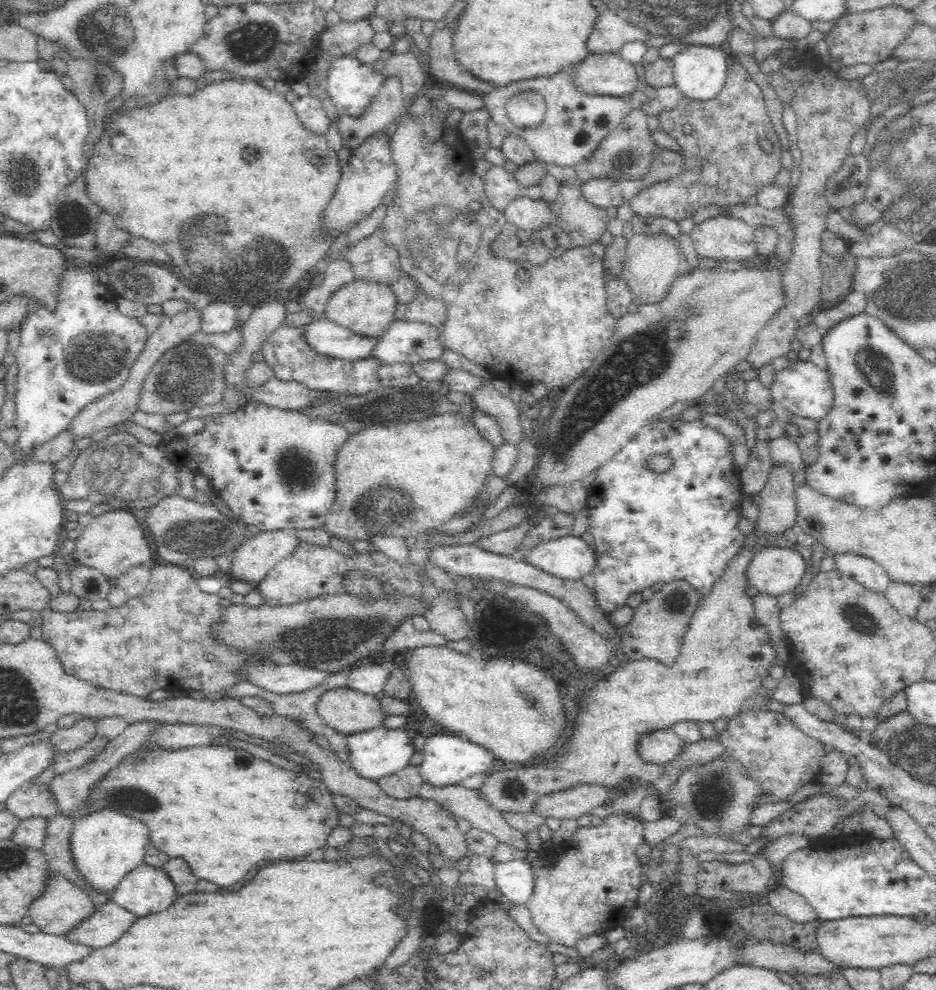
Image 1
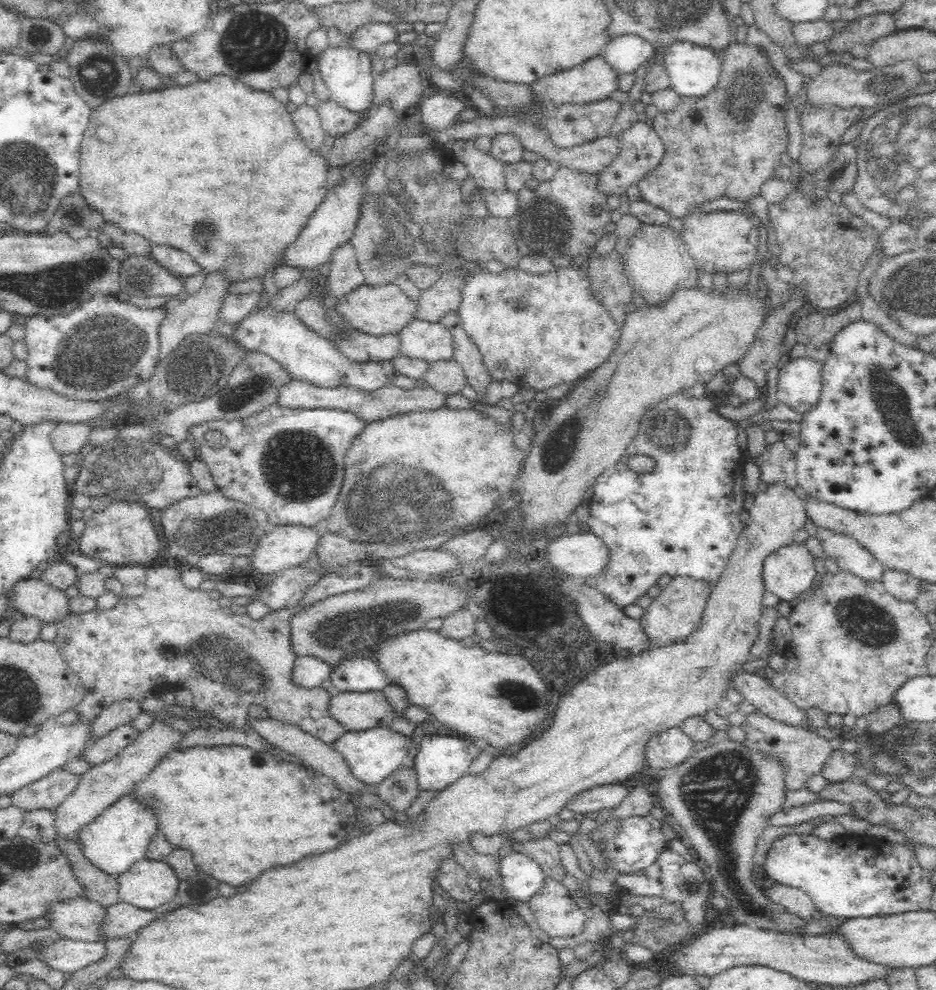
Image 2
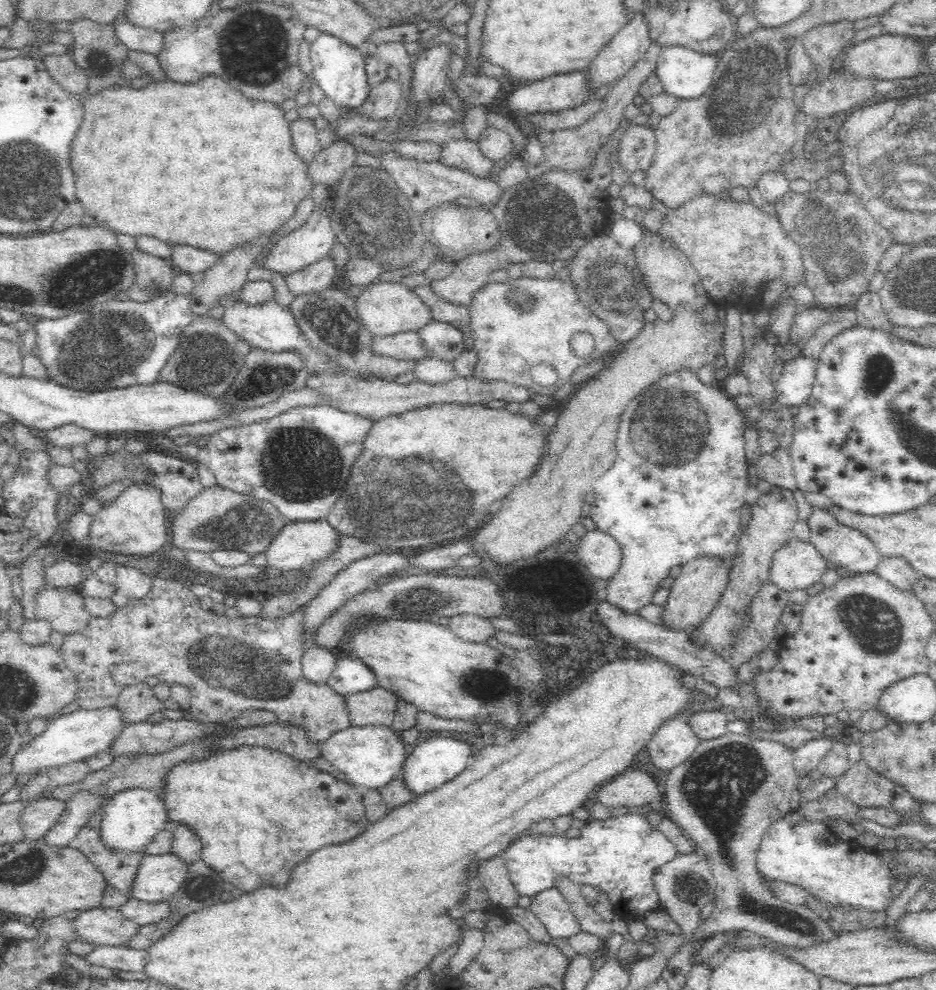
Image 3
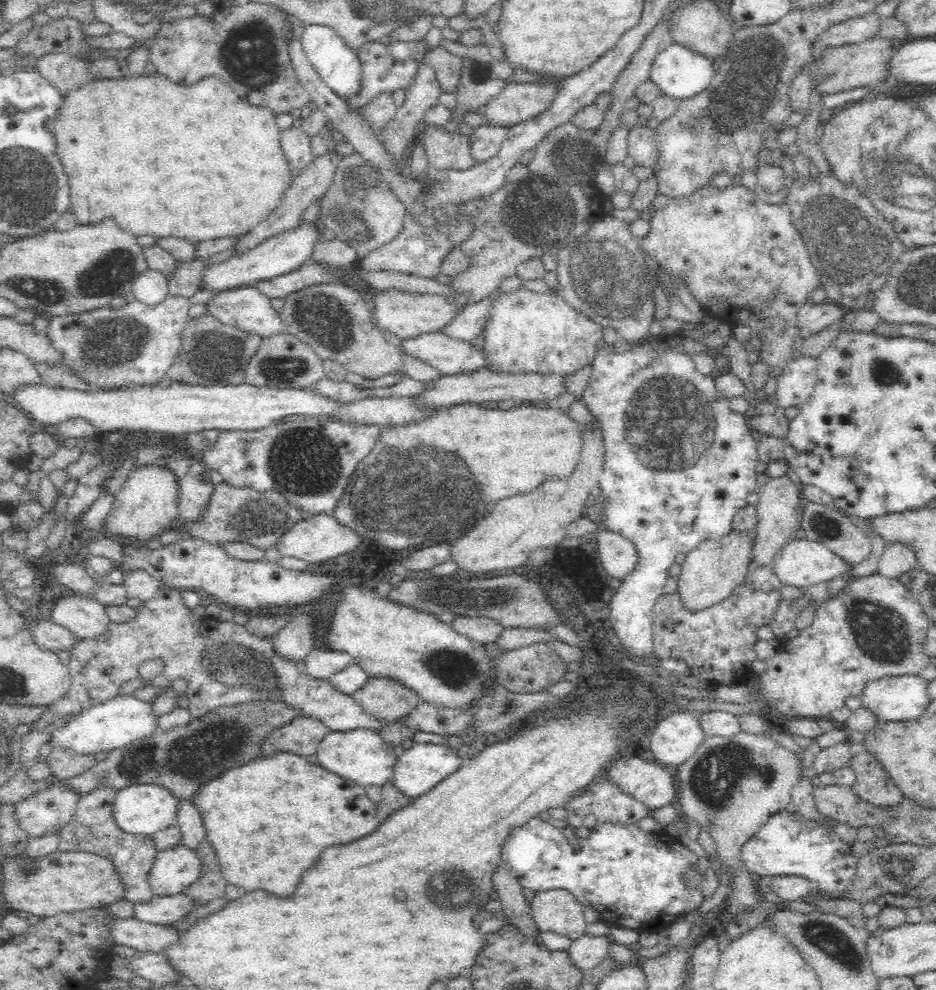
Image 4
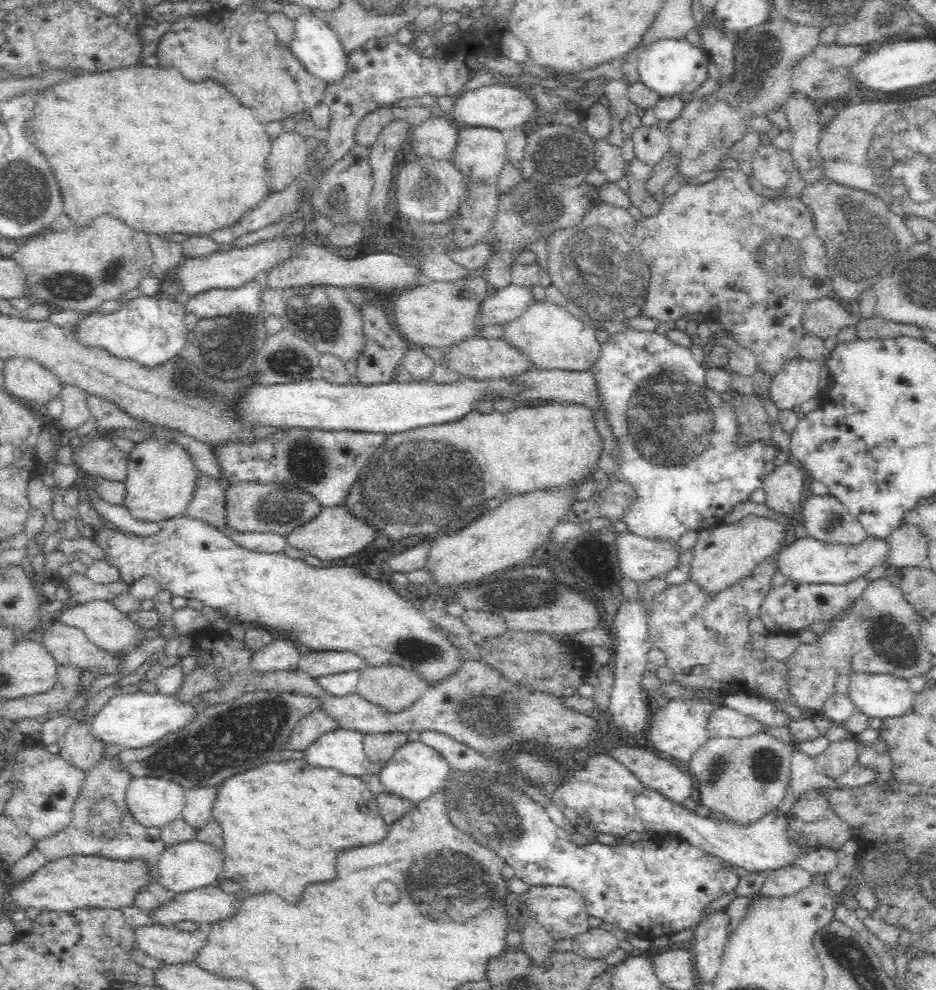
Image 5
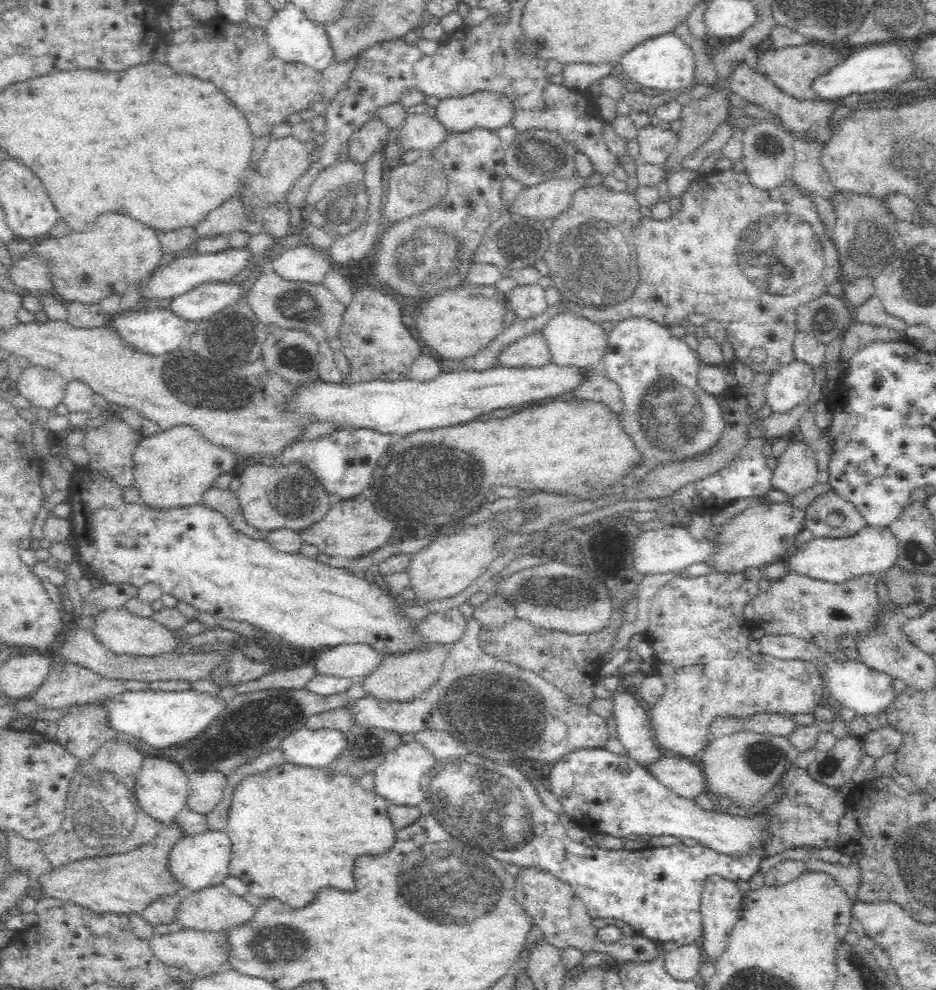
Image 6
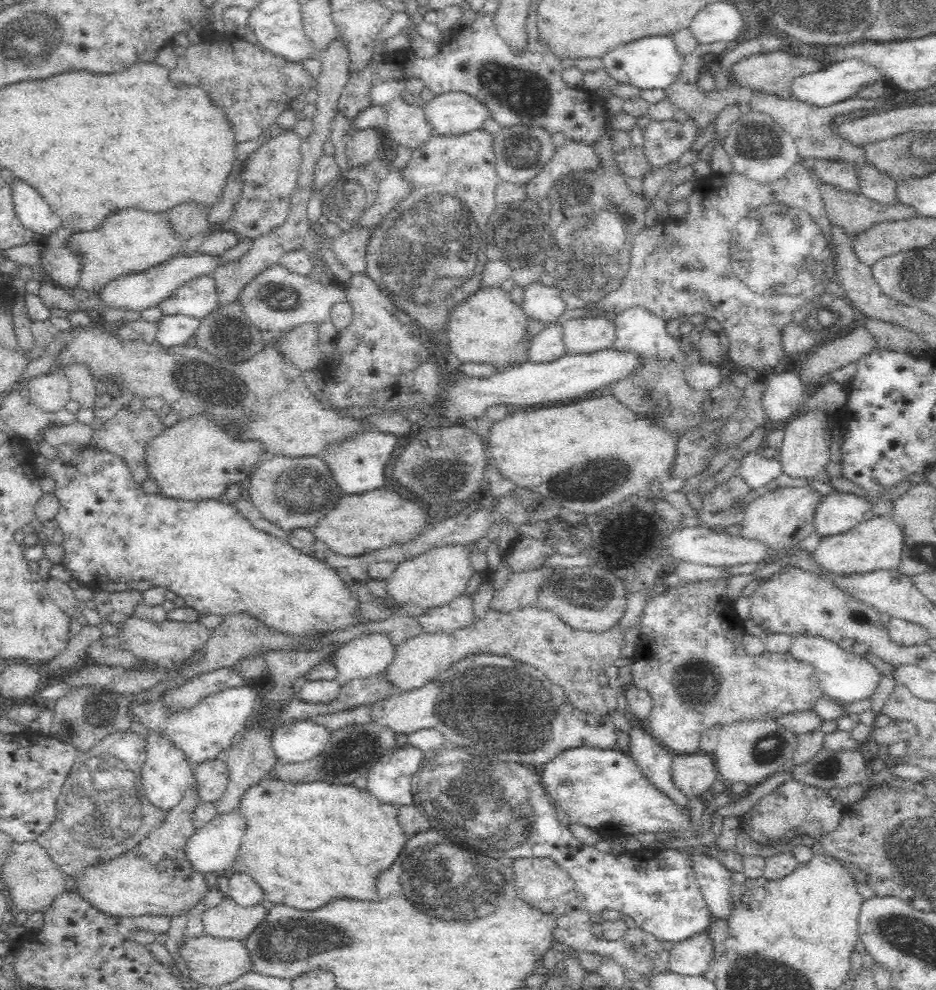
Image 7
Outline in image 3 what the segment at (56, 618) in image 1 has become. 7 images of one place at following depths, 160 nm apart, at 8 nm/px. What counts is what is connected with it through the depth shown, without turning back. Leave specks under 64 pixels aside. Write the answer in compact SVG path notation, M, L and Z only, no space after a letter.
M154 578L153 588L150 594L144 596L142 599L130 598L130 602L119 608L111 618L94 617L90 625L83 630L83 632L64 636L63 645L60 648L61 656L68 665L68 668L73 672L75 683L77 686L75 700L78 706L83 710L94 710L94 708L106 708L116 705L120 693L129 685L136 683L144 683L148 676L157 677L160 681L171 684L181 684L188 688L190 693L190 712L194 721L210 724L210 723L224 723L228 720L234 720L238 714L242 714L247 708L252 710L268 710L278 716L278 722L281 724L288 724L290 726L302 726L308 731L308 735L314 738L321 744L334 732L350 728L351 713L346 705L346 696L334 692L327 681L314 682L308 680L303 673L302 659L305 649L300 641L299 622L304 616L304 609L296 612L296 615L285 617L284 619L269 619L262 620L258 616L254 617L238 617L237 619L229 619L225 615L219 616L209 609L209 606L196 598L190 590L190 584L184 579L162 579Z

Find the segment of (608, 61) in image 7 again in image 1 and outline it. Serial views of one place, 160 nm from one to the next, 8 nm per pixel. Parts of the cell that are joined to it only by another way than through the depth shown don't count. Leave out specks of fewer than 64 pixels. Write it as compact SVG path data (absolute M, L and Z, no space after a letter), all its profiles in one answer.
M686 45L672 59L674 86L695 101L712 100L726 78L726 59L719 47Z

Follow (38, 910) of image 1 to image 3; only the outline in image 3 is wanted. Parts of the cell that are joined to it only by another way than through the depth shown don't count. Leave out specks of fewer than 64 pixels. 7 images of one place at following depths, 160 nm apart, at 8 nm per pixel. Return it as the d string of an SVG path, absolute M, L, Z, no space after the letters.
M96 906L76 913L74 927L82 933L84 942L120 946L140 932L140 924L126 918L120 910Z

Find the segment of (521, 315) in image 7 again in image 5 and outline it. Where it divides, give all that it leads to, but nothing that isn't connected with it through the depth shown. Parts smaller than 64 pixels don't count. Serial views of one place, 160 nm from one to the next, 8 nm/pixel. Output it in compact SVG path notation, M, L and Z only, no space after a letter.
M484 276L454 282L425 281L422 285L404 290L394 300L395 322L406 340L419 343L422 348L427 346L438 352L450 352L470 338L480 338L484 330L480 315L482 302L496 294L497 290Z

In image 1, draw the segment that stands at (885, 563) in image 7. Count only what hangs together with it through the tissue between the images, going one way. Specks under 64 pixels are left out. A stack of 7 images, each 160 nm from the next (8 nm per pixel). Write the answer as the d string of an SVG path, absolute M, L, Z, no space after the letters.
M771 545L754 556L747 576L759 593L777 598L804 586L809 570L794 548Z

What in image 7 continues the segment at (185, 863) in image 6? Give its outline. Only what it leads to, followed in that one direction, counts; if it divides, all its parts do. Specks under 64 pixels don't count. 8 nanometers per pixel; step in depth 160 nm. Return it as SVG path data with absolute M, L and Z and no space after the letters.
M240 807L230 809L225 813L217 813L210 822L197 828L195 833L190 835L190 840L184 850L198 871L204 874L218 872L227 875L233 869L235 856L240 850L246 828L248 828L248 818L240 811Z

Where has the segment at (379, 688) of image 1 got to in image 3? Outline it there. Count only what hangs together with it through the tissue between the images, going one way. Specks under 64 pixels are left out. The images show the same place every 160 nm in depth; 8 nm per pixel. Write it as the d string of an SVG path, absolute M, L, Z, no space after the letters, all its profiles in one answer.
M347 654L338 660L336 670L330 675L327 683L334 692L346 696L374 688L377 680L370 668Z

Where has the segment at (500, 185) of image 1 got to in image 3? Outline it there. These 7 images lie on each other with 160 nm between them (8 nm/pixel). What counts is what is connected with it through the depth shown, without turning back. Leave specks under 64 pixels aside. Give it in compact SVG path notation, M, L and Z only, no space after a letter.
M448 138L439 145L438 163L476 177L485 178L494 162L482 156L476 141L464 138Z

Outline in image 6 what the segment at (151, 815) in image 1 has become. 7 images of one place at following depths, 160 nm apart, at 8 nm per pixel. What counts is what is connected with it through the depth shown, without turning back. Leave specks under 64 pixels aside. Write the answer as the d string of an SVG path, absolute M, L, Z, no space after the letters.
M284 763L280 766L270 768L270 770L264 774L258 774L258 776L246 776L246 780L236 786L234 790L234 798L232 800L232 806L230 808L227 830L230 832L230 839L232 842L232 861L229 867L229 874L236 876L248 884L249 893L257 896L258 898L274 898L288 904L288 906L294 906L294 908L304 908L308 906L316 894L322 890L322 888L334 888L334 890L344 890L344 892L354 892L356 890L356 880L354 880L354 866L358 862L358 858L362 856L384 856L388 854L394 842L396 842L397 830L393 827L391 818L388 814L387 806L390 803L386 799L378 796L373 790L367 791L361 787L359 778L350 775L336 775L330 776L326 774L324 770L316 767L298 766L296 764Z

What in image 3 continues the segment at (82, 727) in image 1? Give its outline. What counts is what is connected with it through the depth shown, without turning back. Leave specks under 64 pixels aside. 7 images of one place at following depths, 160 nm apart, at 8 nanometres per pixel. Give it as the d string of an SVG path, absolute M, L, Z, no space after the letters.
M146 682L127 686L118 697L117 708L125 712L125 723L148 721L156 712L166 707Z

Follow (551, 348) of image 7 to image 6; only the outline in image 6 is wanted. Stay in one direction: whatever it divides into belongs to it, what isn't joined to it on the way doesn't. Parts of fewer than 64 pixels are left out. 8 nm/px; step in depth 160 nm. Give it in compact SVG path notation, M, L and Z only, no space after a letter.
M538 331L516 340L512 346L502 350L498 356L498 366L529 367L536 365L539 367L550 364L550 358L552 358L550 345L548 345L544 333Z

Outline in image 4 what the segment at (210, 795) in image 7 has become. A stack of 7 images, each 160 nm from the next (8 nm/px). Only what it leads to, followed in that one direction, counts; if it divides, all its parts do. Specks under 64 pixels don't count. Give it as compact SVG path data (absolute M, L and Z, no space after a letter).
M181 799L177 812L176 824L182 831L182 840L179 844L196 849L202 839L206 839L206 825L198 805L192 799Z

